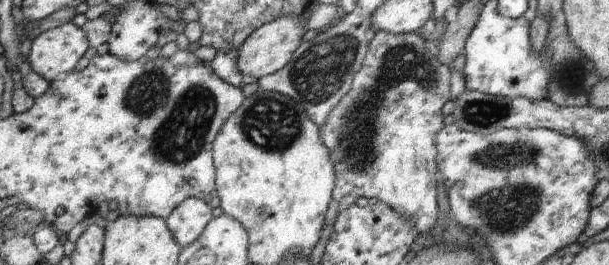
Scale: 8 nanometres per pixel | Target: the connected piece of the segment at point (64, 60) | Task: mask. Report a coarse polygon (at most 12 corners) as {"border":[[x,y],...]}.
{"border":[[83,27],[39,34],[27,60],[52,82],[74,71],[90,47]]}

